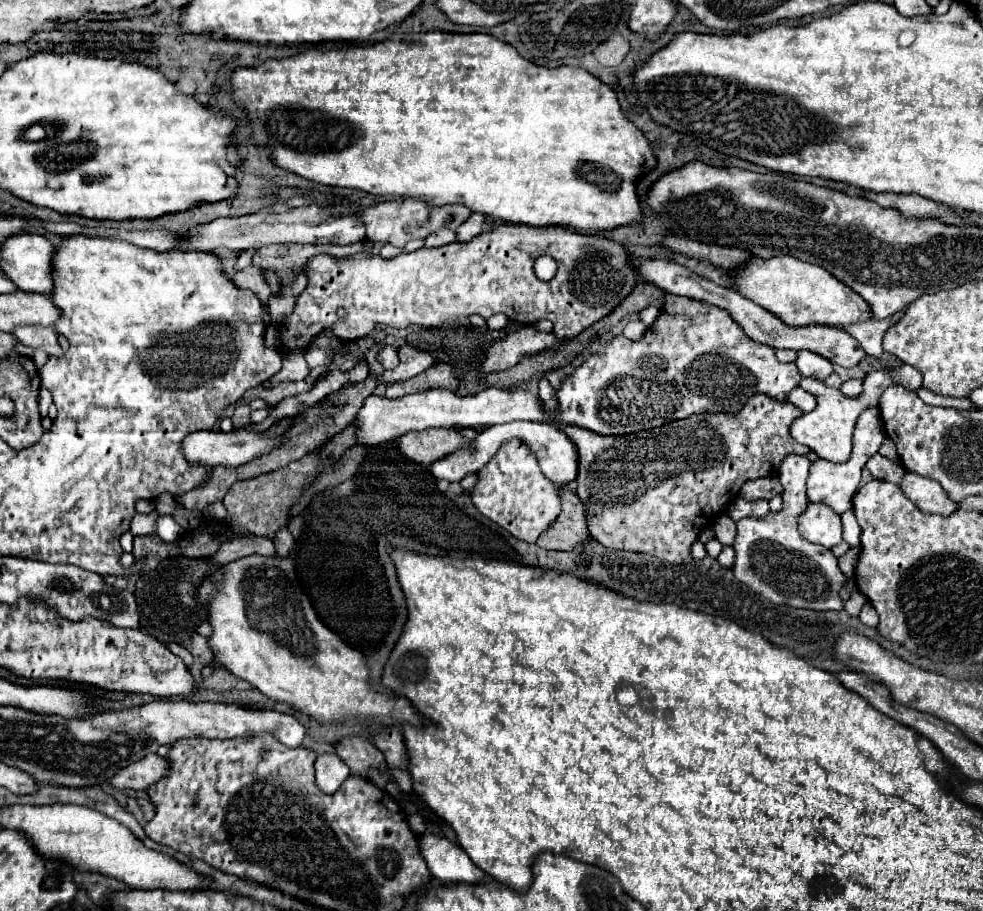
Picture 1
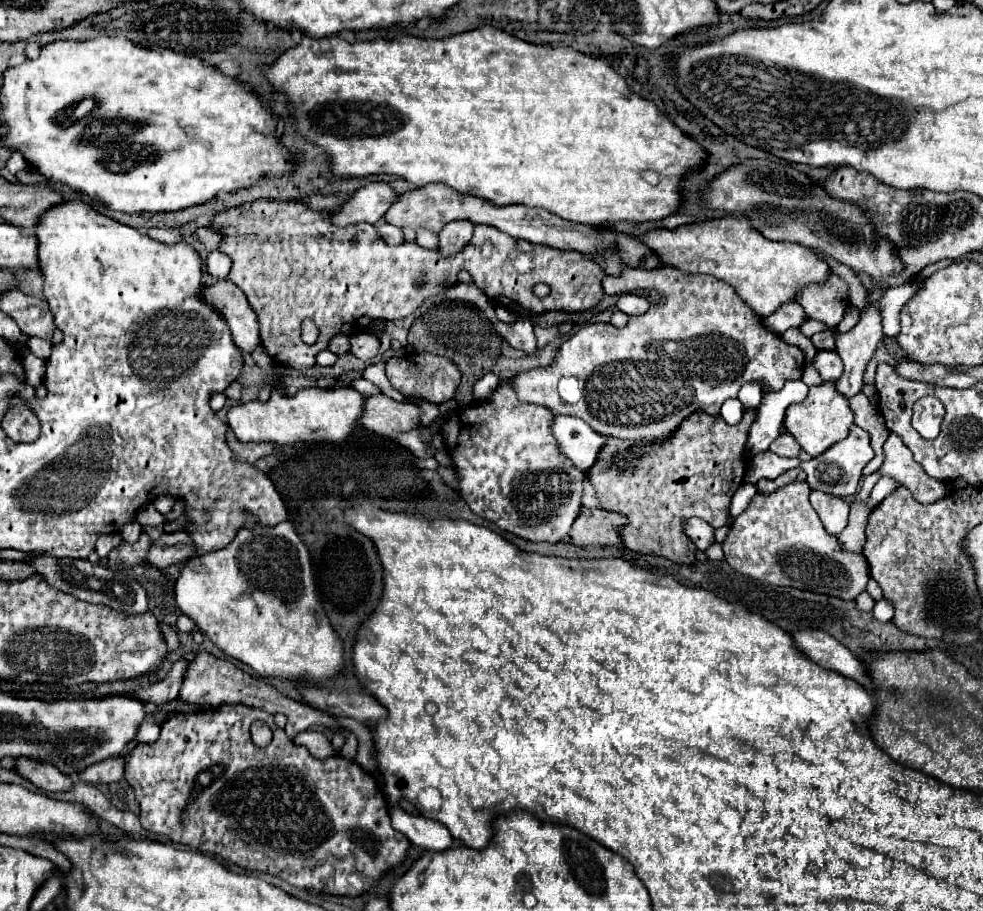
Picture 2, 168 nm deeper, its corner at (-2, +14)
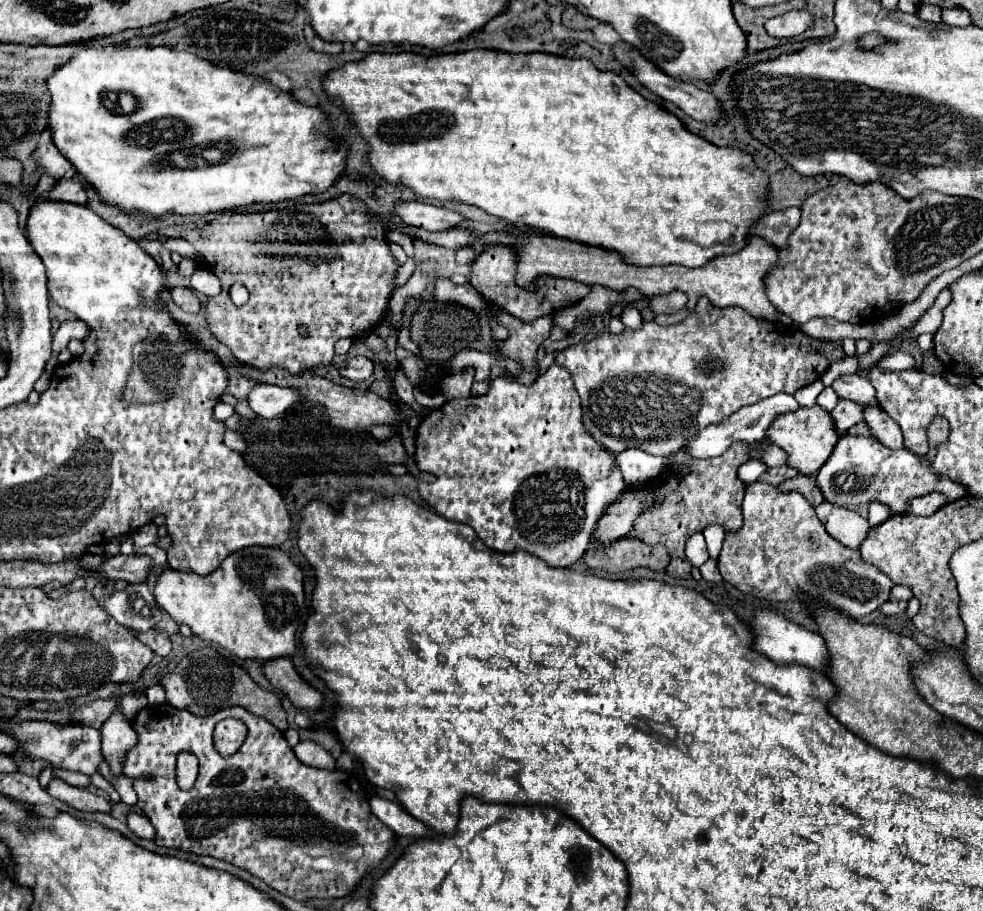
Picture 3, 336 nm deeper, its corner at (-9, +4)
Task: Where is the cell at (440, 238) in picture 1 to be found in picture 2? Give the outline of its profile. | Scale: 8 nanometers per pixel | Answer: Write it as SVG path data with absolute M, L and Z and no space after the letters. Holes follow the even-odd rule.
M417 228L417 238L415 242L423 248L437 248L439 246L439 234L433 232L433 230L427 230L427 228Z

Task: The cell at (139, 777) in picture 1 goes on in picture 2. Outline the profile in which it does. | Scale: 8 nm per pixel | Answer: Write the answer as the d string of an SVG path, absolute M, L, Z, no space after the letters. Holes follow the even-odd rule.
M127 752L125 756L117 756L117 758L111 758L111 760L105 760L105 762L99 762L99 764L93 764L89 766L85 772L81 772L81 780L85 782L103 782L103 784L115 784L119 782L125 774L125 764L127 764L127 758L131 756L131 752Z

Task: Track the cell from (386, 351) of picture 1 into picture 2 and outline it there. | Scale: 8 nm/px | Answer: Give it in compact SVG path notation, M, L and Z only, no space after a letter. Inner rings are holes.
M355 334L351 336L351 352L361 360L373 360L379 356L381 342L375 334Z

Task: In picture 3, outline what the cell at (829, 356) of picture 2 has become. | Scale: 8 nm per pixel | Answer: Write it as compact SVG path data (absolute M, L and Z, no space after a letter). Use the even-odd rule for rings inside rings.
M860 374L840 376L838 380L834 380L832 388L834 388L834 392L838 394L838 398L852 400L852 402L864 406L864 408L868 408L868 406L878 406L876 390L872 388L870 380L868 380L868 378L862 378Z

